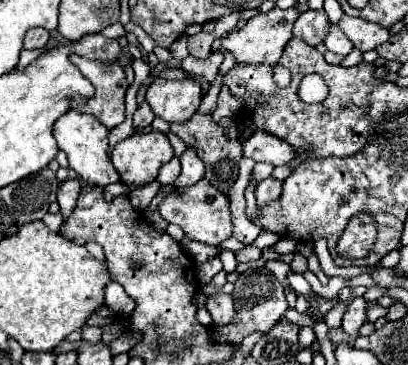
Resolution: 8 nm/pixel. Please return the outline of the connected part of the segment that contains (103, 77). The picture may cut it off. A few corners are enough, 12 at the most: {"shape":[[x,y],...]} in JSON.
{"shape":[[70,54],[94,84],[78,112],[96,116],[108,130],[124,122],[128,80],[118,60],[112,64]]}

